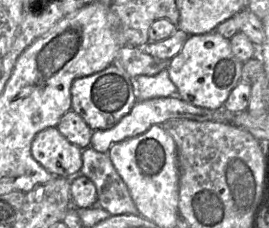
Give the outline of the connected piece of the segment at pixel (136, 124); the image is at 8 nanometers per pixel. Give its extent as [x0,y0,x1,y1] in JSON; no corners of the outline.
[90,97,235,152]

